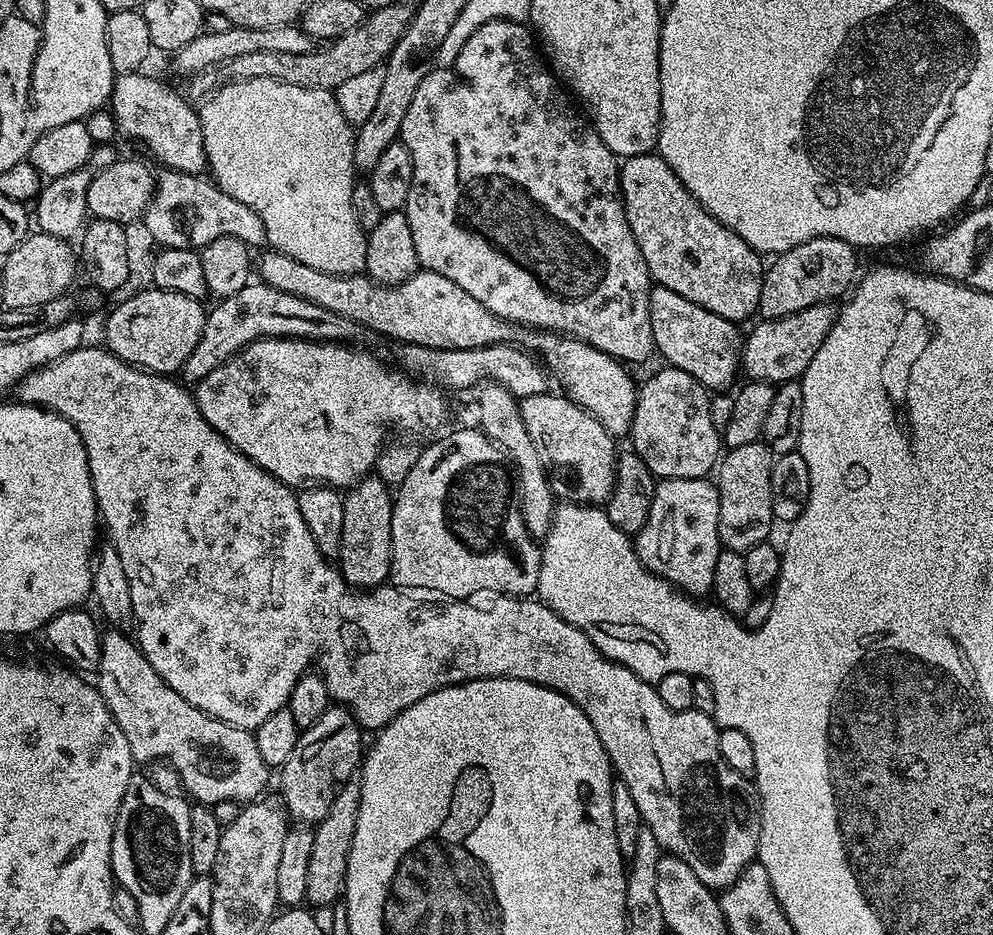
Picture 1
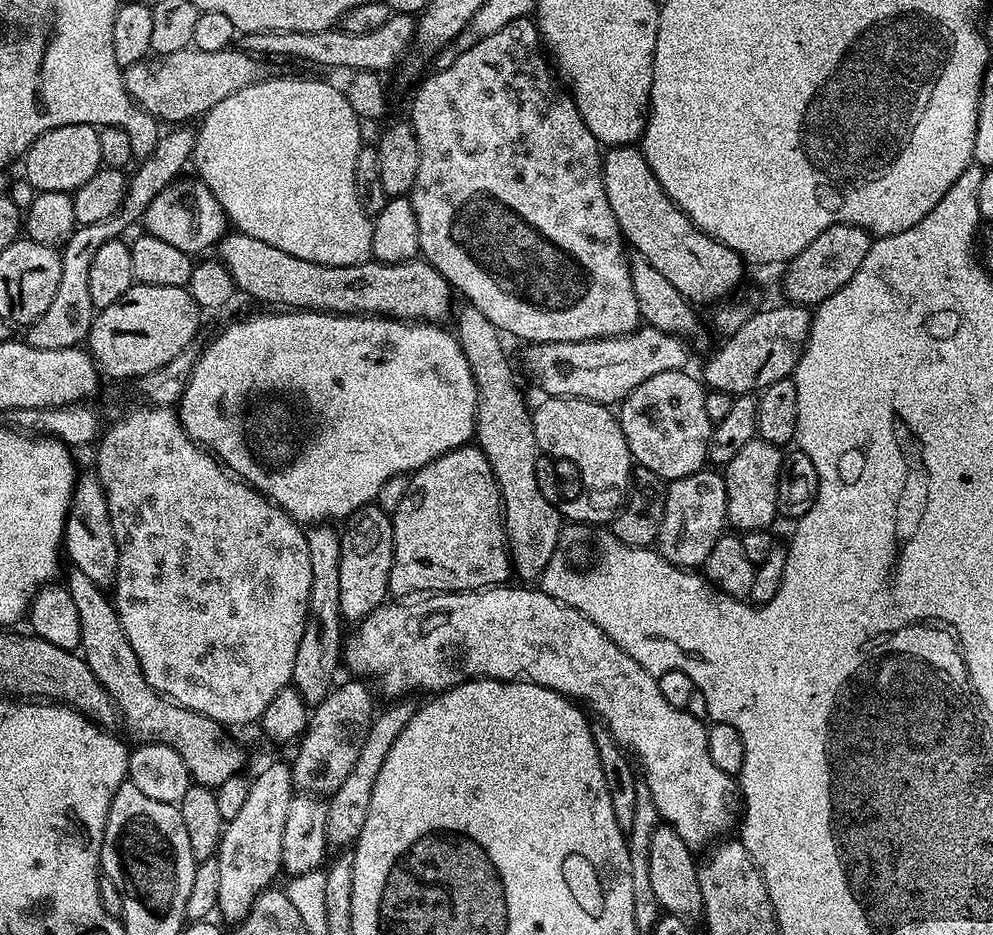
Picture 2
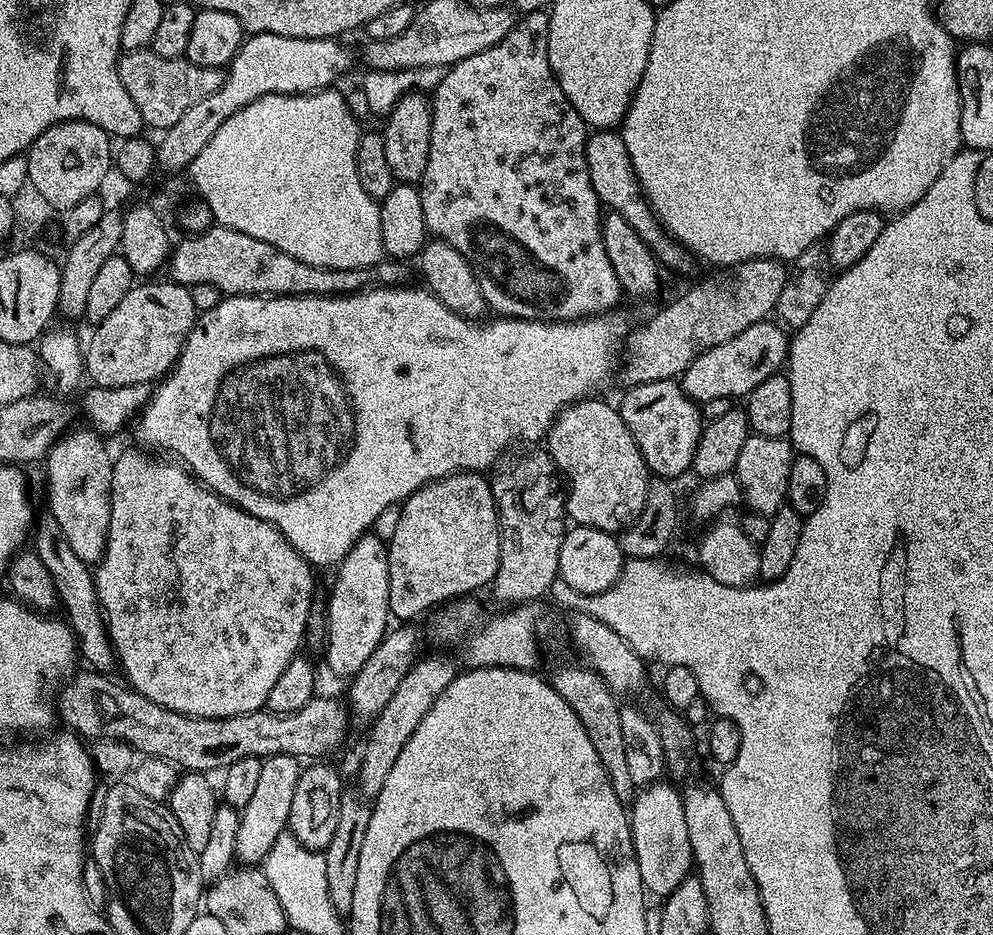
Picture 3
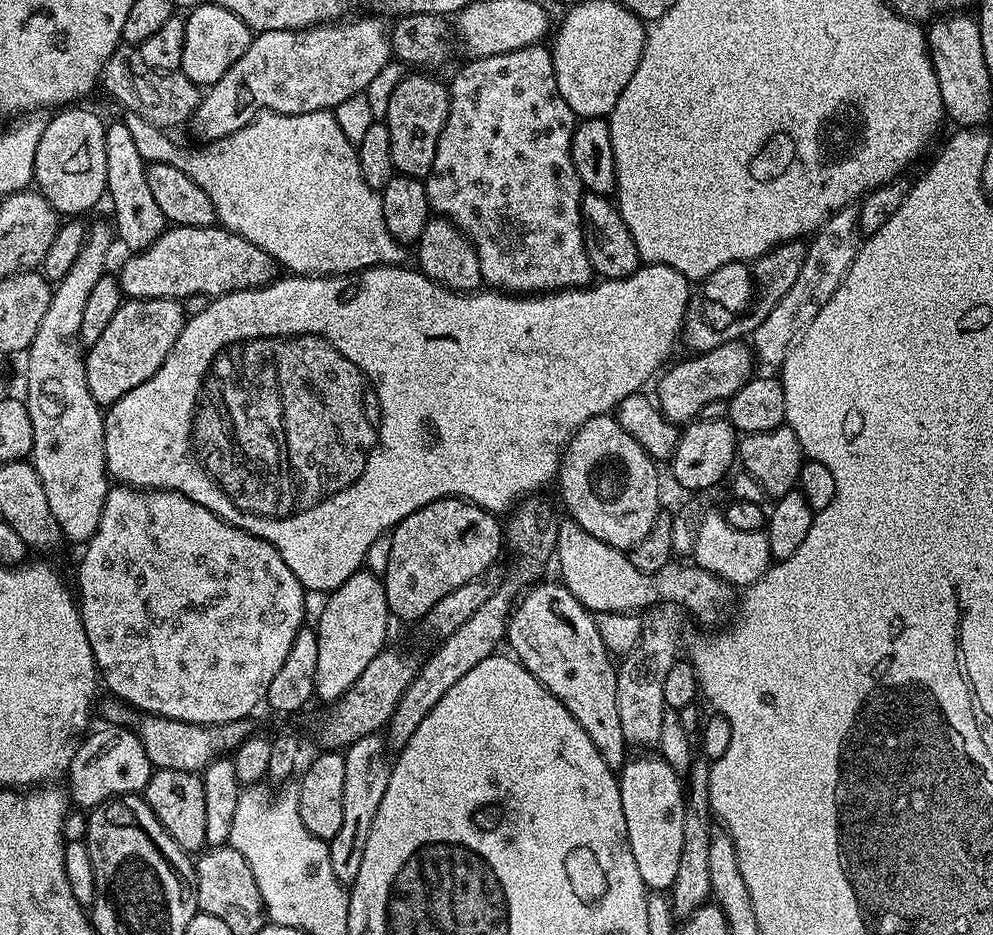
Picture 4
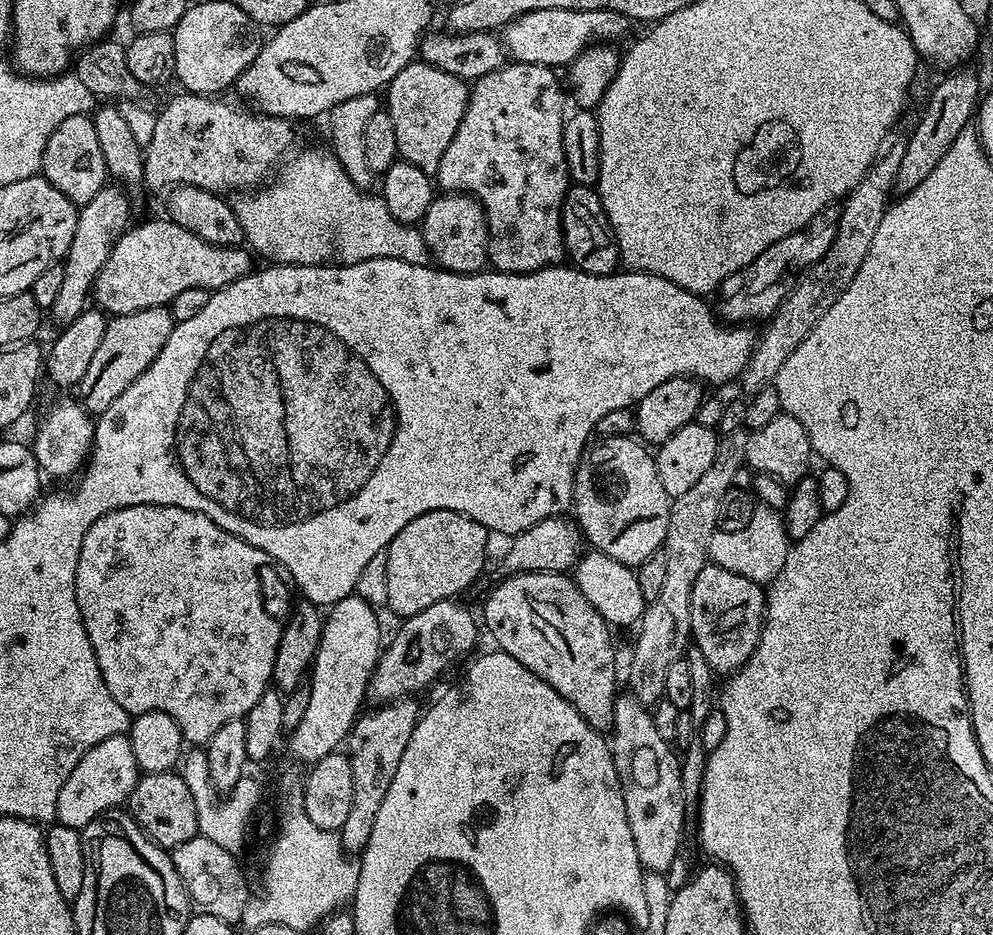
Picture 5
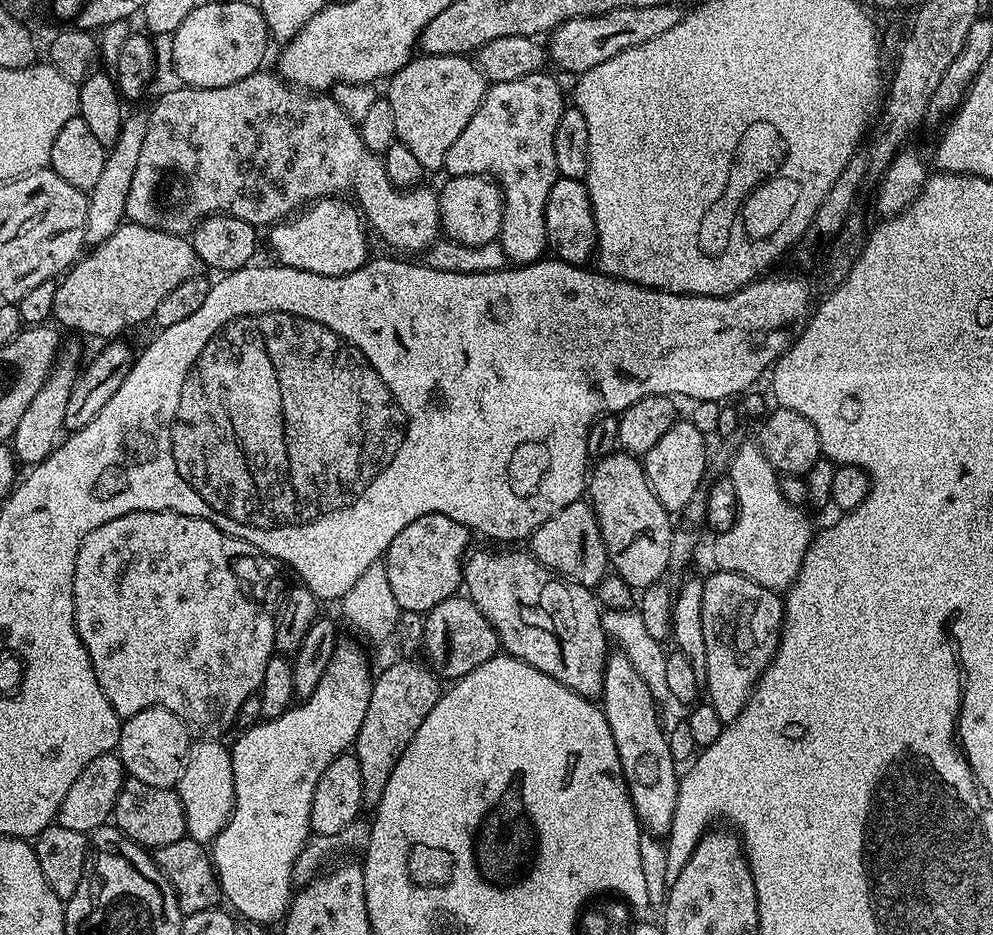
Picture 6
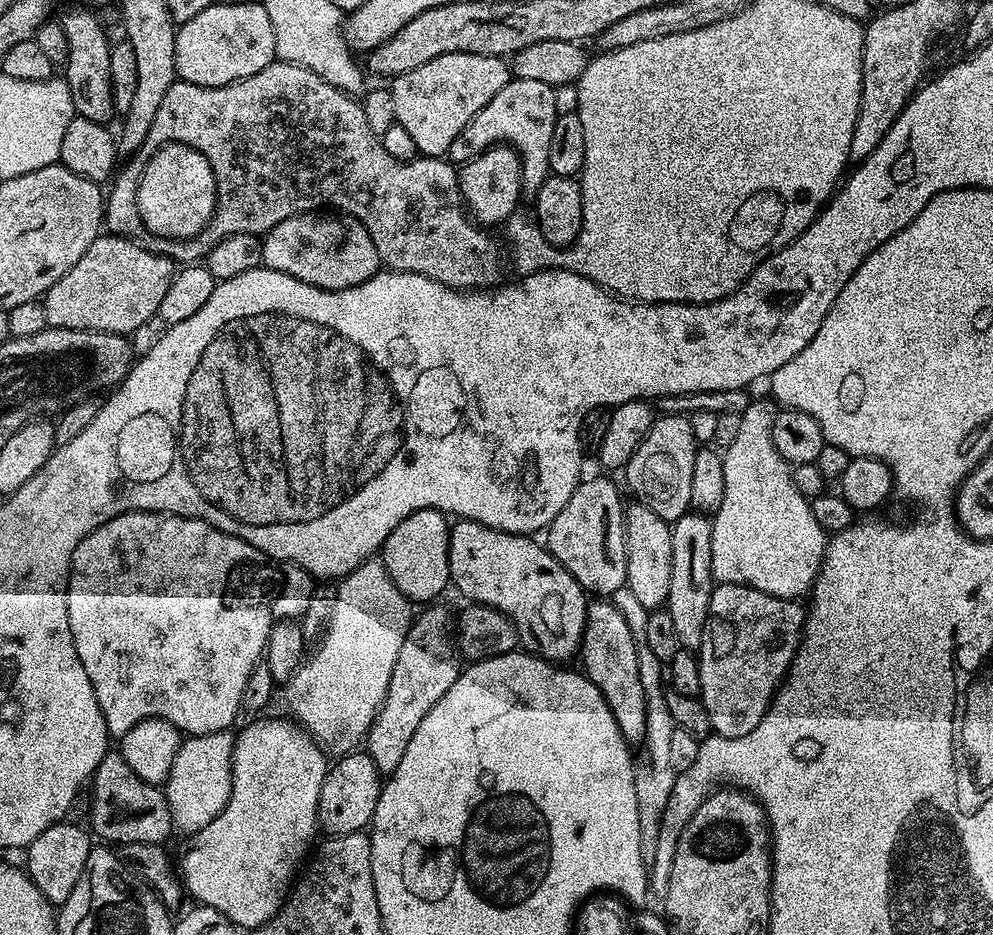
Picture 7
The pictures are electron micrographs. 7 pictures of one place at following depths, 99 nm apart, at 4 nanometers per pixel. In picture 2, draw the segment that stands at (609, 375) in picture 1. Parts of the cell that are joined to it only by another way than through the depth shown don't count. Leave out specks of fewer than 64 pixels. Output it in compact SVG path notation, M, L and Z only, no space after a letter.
M235 230L225 234L218 243L218 258L228 270L230 276L234 278L237 289L241 293L245 292L248 296L253 296L256 300L261 300L264 306L279 306L284 310L303 310L305 312L334 312L338 316L390 316L394 320L406 320L409 322L444 322L444 319L451 317L454 312L452 308L452 296L454 297L454 289L446 278L442 278L442 274L438 274L438 270L434 270L434 266L430 266L428 261L423 258L415 260L407 260L401 264L379 264L376 260L369 259L362 262L358 266L322 266L318 262L306 262L306 258L294 258L294 254L286 254L286 250L278 250L278 246L269 246L267 242L258 242L258 238L250 238Z

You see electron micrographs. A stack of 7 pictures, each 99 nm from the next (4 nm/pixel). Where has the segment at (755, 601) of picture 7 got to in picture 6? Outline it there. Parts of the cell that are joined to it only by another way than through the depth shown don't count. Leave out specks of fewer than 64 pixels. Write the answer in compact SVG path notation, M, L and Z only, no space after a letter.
M713 571L713 576L703 577L702 590L702 625L706 640L706 700L718 710L725 726L732 724L742 714L757 680L760 679L768 663L780 645L780 635L784 629L784 601L779 591L758 586L750 578L733 572Z

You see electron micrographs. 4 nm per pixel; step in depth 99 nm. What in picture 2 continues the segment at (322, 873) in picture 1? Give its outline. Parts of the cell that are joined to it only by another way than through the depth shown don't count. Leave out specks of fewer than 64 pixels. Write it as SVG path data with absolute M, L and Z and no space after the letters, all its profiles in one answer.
M396 698L389 708L375 713L372 725L366 734L366 742L362 742L362 750L358 750L358 759L350 769L350 774L342 781L342 786L327 797L328 814L326 818L326 838L329 849L348 850L355 845L362 834L362 826L366 826L366 814L370 814L370 794L374 794L374 782L378 782L378 770L382 770L382 762L386 762L386 754L390 754L390 746L394 746L398 734L406 730L406 722L414 718L418 707L412 698Z

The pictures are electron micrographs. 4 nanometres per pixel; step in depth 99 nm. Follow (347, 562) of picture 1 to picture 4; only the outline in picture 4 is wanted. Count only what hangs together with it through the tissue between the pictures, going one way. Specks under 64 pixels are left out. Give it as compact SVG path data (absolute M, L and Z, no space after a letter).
M367 570L350 574L342 586L327 593L325 600L328 601L320 617L314 621L318 638L316 696L324 699L324 702L331 702L346 694L346 690L358 682L358 674L362 674L362 670L374 662L376 655L384 651L390 613L383 579L377 573Z

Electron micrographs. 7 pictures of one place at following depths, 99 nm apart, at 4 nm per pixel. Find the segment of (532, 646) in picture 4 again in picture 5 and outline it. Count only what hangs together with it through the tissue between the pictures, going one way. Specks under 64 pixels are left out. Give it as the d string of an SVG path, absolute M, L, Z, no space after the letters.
M518 572L514 576L503 577L492 588L492 593L484 600L484 620L482 616L482 624L488 627L488 632L492 635L492 640L497 649L506 654L510 654L510 658L514 658L518 662L522 662L522 666L526 666L526 670L530 670L538 678L542 678L542 682L550 685L562 698L566 698L566 702L570 702L570 706L574 706L574 710L578 710L578 714L582 714L582 718L595 728L597 732L604 734L609 731L614 722L614 702L618 695L616 689L616 652L612 649L612 636L610 633L610 625L598 614L598 610L594 610L594 606L590 606L590 602L586 602L586 598L582 598L582 590L578 590L575 579L571 575L563 572Z

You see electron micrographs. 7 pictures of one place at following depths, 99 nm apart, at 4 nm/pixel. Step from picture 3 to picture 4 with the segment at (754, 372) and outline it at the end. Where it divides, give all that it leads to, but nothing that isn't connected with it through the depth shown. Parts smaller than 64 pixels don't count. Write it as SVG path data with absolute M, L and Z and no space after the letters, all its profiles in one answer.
M744 340L726 342L714 350L689 357L689 360L680 360L676 365L673 363L655 381L657 384L654 399L660 406L660 413L677 426L697 419L702 406L710 406L710 402L728 401L734 393L740 392L742 386L746 386L746 382L754 375L754 353Z

